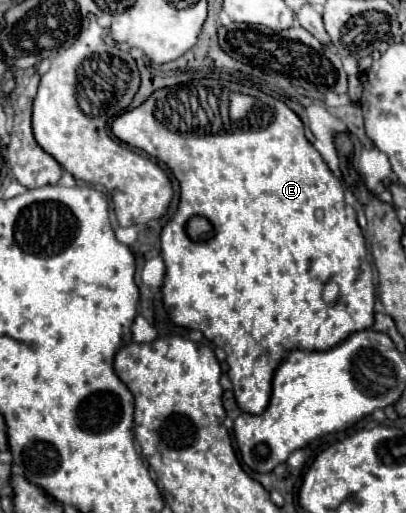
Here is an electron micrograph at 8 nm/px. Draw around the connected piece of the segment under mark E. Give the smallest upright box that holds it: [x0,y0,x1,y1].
[112,80,374,414]

